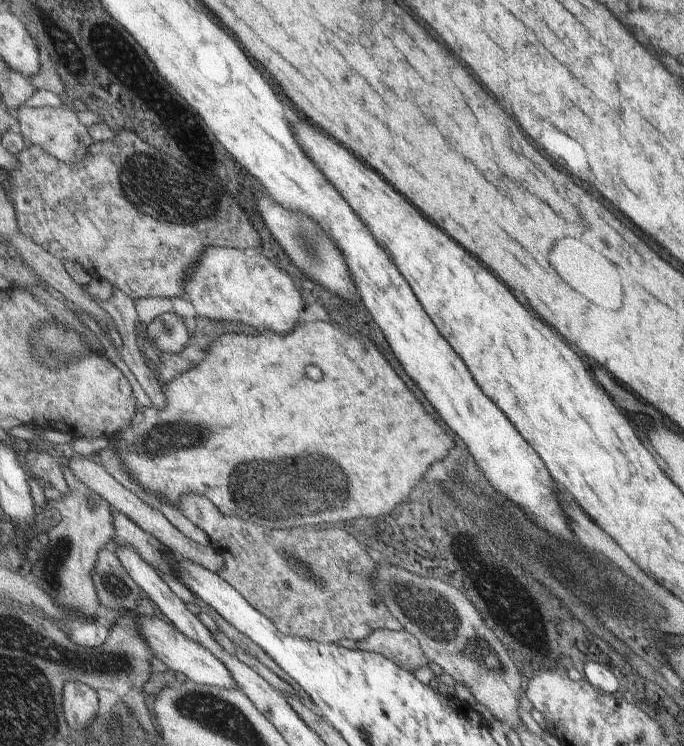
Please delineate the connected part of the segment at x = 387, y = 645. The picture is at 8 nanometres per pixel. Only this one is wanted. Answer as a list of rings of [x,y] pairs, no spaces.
[[[389,629],[374,630],[370,636],[356,644],[357,650],[382,654],[386,659],[416,674],[419,668],[427,666],[428,659],[424,655],[419,641],[405,629],[392,631]]]

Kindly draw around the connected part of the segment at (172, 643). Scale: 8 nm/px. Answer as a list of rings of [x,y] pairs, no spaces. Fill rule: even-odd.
[[[142,614],[142,618],[138,618],[138,620],[140,620],[140,628],[142,628],[142,632],[148,640],[148,645],[159,655],[158,658],[169,667],[171,672],[184,673],[189,680],[200,684],[240,690],[240,684],[236,682],[236,678],[228,670],[228,666],[212,650],[208,650],[204,644],[196,642],[190,636],[186,636],[173,623],[170,624],[164,618],[158,618],[156,615],[144,616]]]

